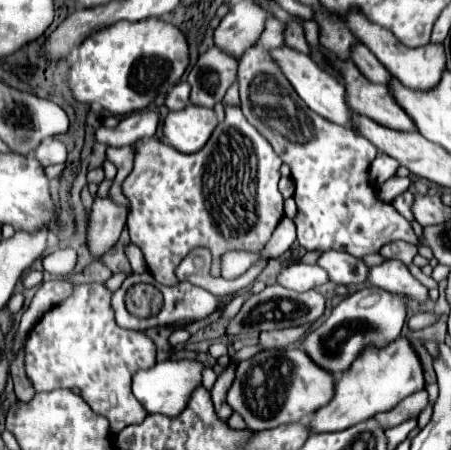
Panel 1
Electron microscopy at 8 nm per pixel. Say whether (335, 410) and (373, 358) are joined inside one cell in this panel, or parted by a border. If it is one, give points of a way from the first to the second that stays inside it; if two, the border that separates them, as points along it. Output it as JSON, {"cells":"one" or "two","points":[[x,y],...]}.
{"cells":"one","points":[[366,391]]}

